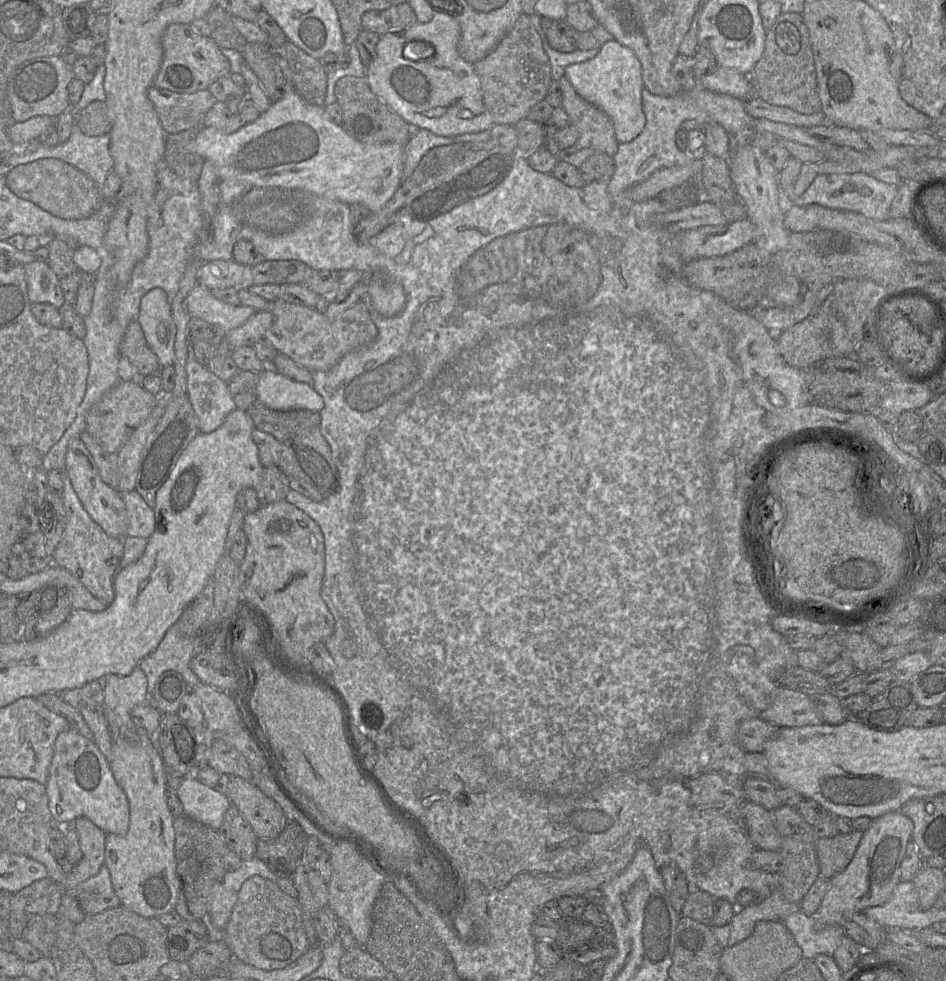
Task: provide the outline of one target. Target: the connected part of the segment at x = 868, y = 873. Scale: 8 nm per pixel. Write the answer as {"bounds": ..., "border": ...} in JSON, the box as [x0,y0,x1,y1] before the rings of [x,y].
{"bounds":[815,811,913,930],"border":[[[899,811],[889,812],[872,820],[848,866],[831,878],[830,888],[815,915],[815,930],[840,925],[857,912],[880,906],[888,901],[900,882],[900,865],[911,841],[913,822]]]}

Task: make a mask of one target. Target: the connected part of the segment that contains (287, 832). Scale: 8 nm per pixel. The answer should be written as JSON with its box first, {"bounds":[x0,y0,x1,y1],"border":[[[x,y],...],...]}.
{"bounds":[255,819,308,878],"border":[[[287,819],[281,833],[274,839],[258,839],[255,856],[278,877],[291,878],[300,862],[308,836],[294,820]]]}

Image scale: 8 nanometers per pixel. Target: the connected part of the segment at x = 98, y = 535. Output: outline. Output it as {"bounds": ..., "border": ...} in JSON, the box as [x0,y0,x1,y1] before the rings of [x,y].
{"bounds":[52,472,124,606],"border":[[[63,472],[62,477],[64,482],[62,501],[67,523],[62,539],[52,556],[52,563],[70,571],[96,598],[109,606],[115,598],[112,576],[124,554],[124,541],[106,534],[84,508],[69,476]]]}

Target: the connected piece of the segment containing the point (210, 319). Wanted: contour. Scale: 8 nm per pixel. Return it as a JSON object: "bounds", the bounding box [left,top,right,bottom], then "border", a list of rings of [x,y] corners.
{"bounds":[187,284,257,331],"border":[[[197,284],[187,297],[191,317],[200,318],[211,325],[219,325],[230,331],[244,324],[257,312],[249,306],[233,306],[215,298],[210,289]]]}

